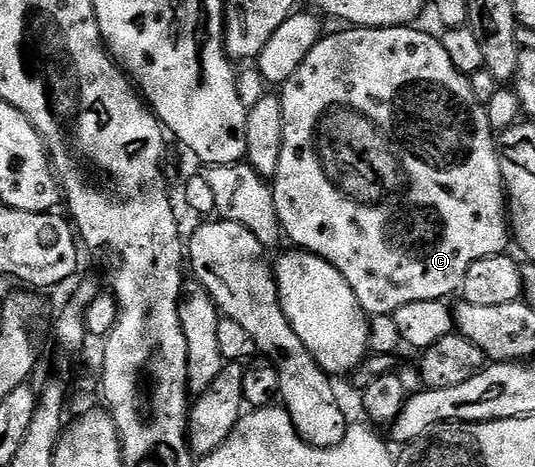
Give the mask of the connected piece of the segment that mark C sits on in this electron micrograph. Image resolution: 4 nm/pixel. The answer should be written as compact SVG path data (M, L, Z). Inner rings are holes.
M414 25L404 27L350 27L349 29L342 29L346 31L336 32L335 35L327 34L325 37L319 39L318 43L312 49L312 53L308 53L308 57L304 57L300 69L296 69L296 73L292 73L292 77L288 77L288 81L281 84L280 87L280 98L282 100L282 108L284 109L284 149L280 149L280 165L276 169L272 180L275 213L278 215L278 223L284 232L285 238L287 240L290 238L294 242L291 244L295 248L311 251L313 255L318 255L324 261L331 263L342 274L344 281L348 281L352 293L356 293L356 297L366 311L367 316L393 315L396 309L400 309L404 305L412 305L412 301L445 300L447 297L450 297L446 295L452 294L453 291L455 294L461 288L464 281L464 273L468 273L470 266L476 261L480 261L480 257L501 255L507 250L508 200L504 194L499 144L496 142L496 133L490 127L486 105L485 103L476 101L476 93L472 93L472 85L469 78L461 75L456 69L456 65L452 65L452 60L449 59L441 38L437 34L429 35L426 31L417 31L418 29Z

